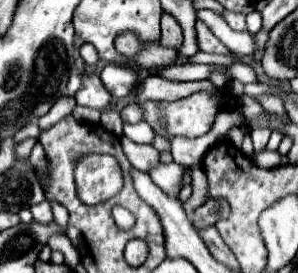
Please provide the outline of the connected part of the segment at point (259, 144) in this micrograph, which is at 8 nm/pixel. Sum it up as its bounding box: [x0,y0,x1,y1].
[250,128,270,152]

